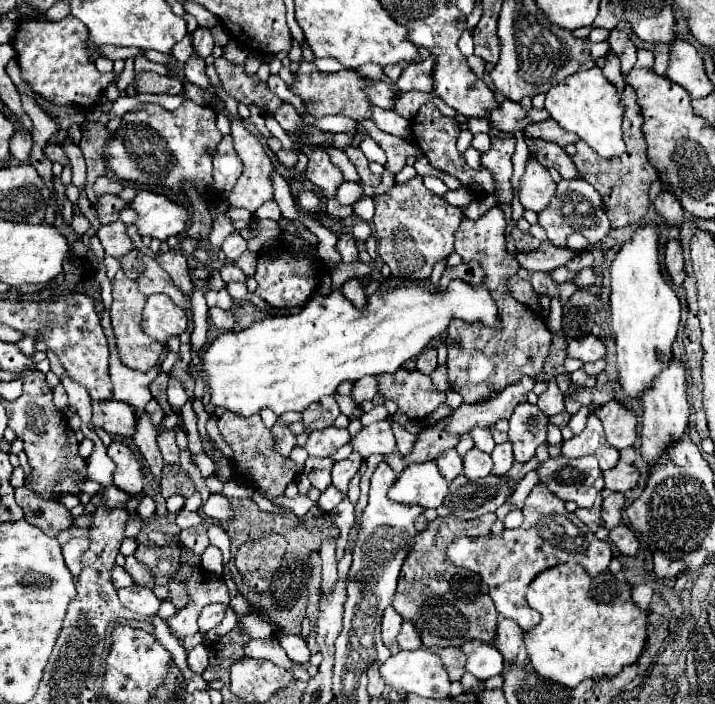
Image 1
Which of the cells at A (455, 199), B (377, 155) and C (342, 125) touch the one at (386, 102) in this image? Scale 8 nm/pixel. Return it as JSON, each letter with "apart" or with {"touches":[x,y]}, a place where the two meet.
{"A":"apart","B":"apart","C":"apart"}

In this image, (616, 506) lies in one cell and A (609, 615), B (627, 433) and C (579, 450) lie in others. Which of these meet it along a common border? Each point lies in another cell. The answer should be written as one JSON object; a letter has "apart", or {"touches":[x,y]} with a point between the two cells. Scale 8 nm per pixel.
{"A":"apart","B":"apart","C":"apart"}

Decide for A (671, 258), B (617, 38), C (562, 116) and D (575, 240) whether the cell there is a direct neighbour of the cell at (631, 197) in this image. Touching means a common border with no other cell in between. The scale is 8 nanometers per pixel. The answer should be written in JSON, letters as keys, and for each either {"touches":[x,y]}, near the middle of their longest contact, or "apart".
{"A":"apart","B":{"touches":[619,60]},"C":{"touches":[621,123]},"D":"apart"}

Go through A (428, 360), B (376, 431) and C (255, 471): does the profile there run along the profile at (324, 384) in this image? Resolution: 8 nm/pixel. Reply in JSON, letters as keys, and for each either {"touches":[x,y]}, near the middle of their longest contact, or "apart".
{"A":{"touches":[422,350]},"B":"apart","C":{"touches":[241,417]}}

